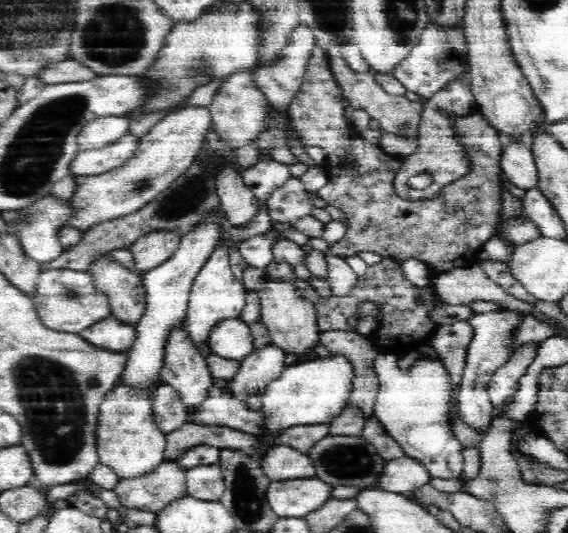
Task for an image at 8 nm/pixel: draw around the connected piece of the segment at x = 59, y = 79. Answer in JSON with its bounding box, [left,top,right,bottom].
[39,57,97,84]

